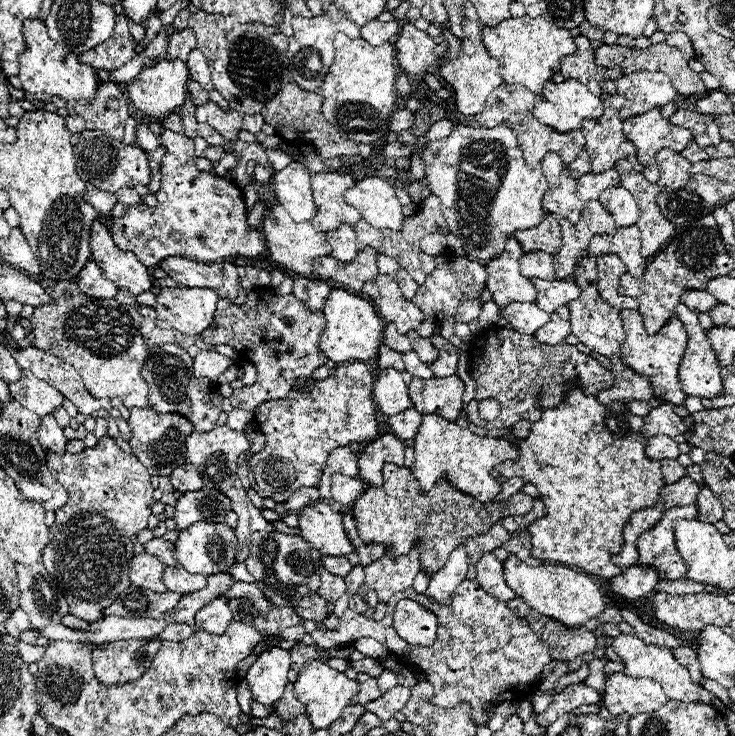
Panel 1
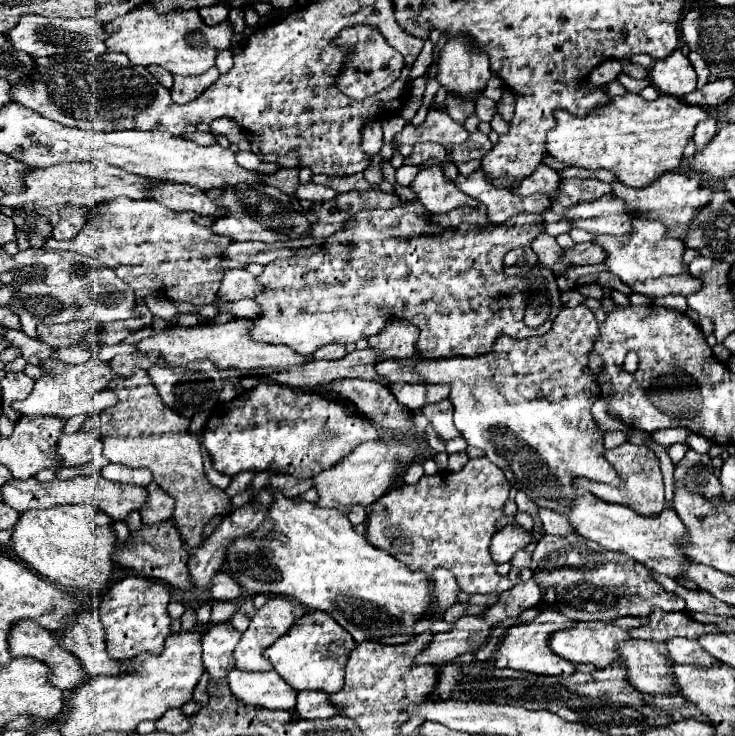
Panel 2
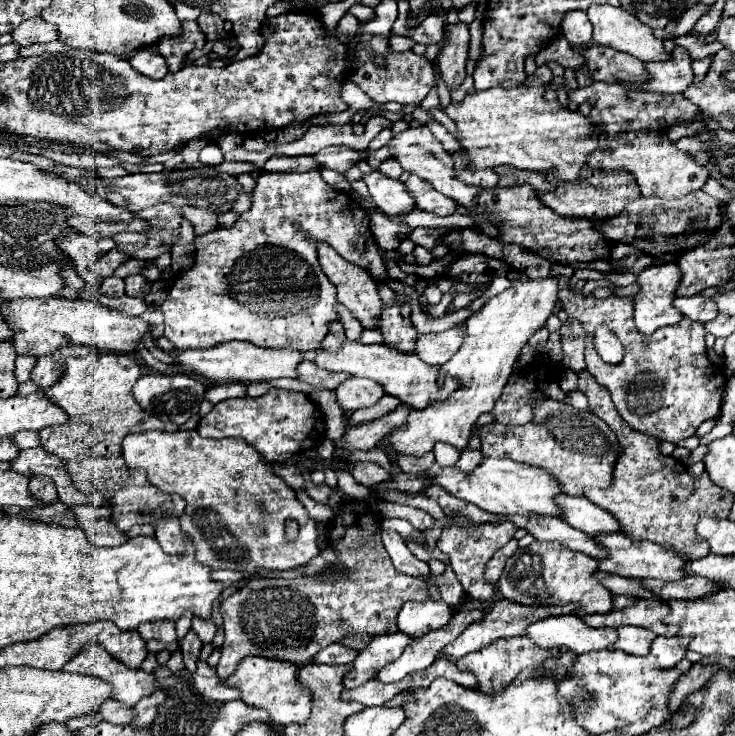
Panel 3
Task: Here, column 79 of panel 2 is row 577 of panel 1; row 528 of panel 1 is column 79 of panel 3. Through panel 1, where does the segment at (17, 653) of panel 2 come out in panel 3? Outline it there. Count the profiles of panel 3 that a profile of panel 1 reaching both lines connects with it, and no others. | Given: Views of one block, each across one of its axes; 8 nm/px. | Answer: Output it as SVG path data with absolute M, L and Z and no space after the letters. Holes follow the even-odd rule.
M86 644L70 662L64 664L64 672L80 672L98 676L114 686L114 700L134 706L140 698L156 692L154 676L144 670L130 670L114 660L100 644Z

